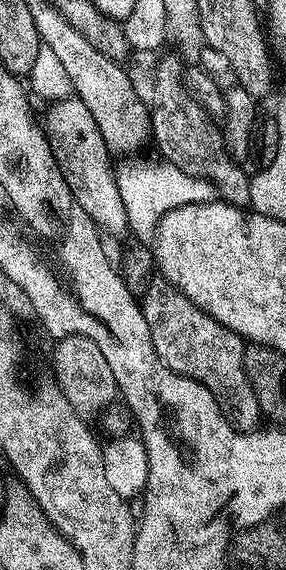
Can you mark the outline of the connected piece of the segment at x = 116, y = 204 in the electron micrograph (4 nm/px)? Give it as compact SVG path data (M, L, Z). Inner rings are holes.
M71 97L69 99L63 99L62 101L53 104L49 108L49 115L46 119L46 123L44 122L44 127L45 130L47 131L48 134L48 139L51 143L51 148L57 153L57 156L59 157L59 160L63 162L62 160L65 161L67 169L70 171L68 175L68 184L74 193L74 199L77 201L77 204L80 205L82 210L84 210L84 213L87 213L88 217L91 217L95 227L97 227L97 233L100 239L100 245L102 245L103 252L104 252L104 257L108 259L108 261L112 264L118 265L121 264L121 259L123 262L124 259L124 253L122 257L122 245L124 243L124 239L128 237L129 234L129 227L127 225L127 213L124 212L124 203L120 198L120 193L119 193L119 187L115 183L115 170L113 167L113 164L111 163L110 165L110 157L108 154L110 154L110 149L108 145L106 144L105 140L103 139L103 135L100 133L98 130L98 126L94 122L92 118L92 113L89 112L88 107L84 105L82 101L80 101L77 97Z

